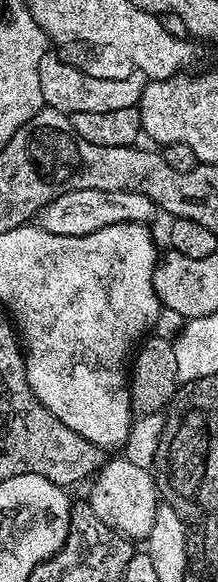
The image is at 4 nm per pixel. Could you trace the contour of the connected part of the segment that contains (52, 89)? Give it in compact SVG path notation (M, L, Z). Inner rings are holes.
M49 50L44 53L38 66L38 82L42 86L42 98L45 105L59 112L81 112L82 110L126 110L135 108L140 103L142 94L146 90L149 78L145 72L129 71L129 76L120 76L117 80L100 81L98 77L59 60Z

